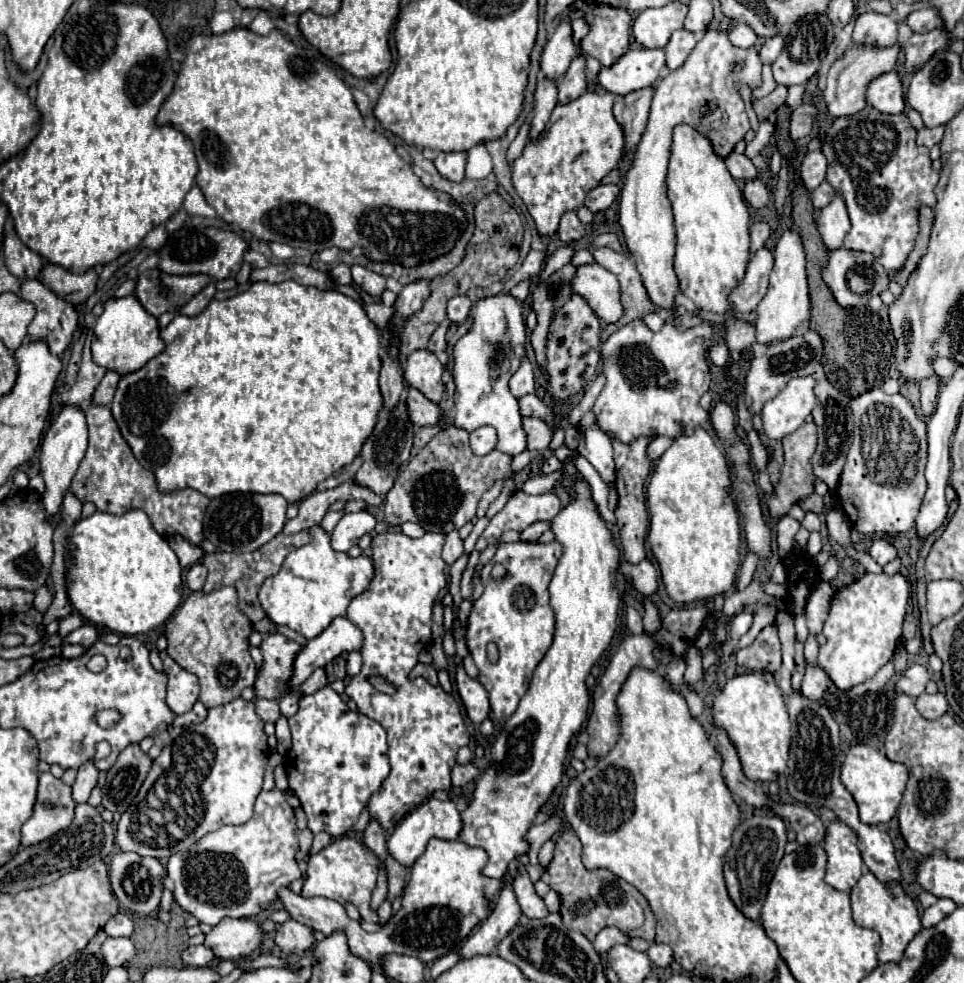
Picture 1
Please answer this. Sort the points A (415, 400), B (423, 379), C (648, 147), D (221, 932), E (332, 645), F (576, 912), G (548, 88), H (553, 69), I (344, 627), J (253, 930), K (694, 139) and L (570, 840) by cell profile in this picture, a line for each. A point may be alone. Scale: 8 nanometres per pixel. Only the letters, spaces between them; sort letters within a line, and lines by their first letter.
A
B
C
D J
E I
F L
G
H
K

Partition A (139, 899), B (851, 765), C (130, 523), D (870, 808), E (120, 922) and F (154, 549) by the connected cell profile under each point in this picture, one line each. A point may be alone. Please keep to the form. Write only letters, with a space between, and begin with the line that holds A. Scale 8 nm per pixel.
A
B D
C F
E

